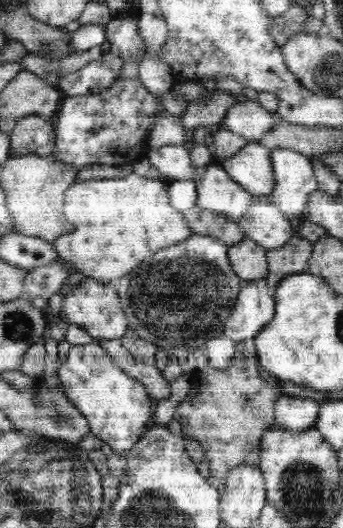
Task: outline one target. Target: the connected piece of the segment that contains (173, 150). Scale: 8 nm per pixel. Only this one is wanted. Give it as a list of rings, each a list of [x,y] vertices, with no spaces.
[[[189,145],[163,146],[157,149],[150,149],[150,164],[167,176],[169,181],[195,179],[199,176],[198,168],[193,165]]]

